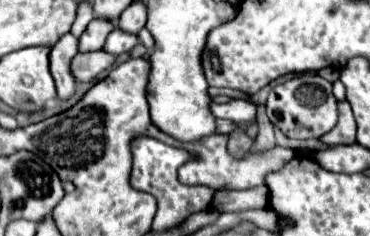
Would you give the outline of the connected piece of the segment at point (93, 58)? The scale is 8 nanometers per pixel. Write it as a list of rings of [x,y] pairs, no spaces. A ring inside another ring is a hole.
[[[96,50],[96,52],[78,52],[72,60],[72,74],[76,76],[78,82],[90,82],[94,80],[100,72],[110,68],[114,64],[116,56],[108,54],[106,50]]]

